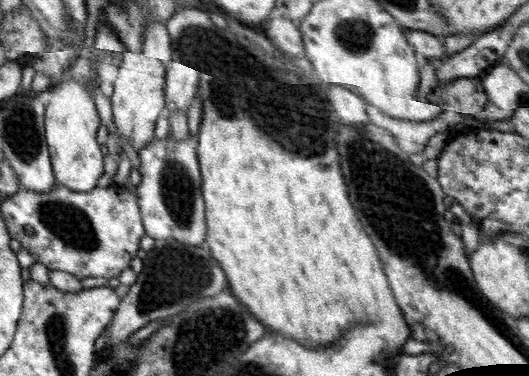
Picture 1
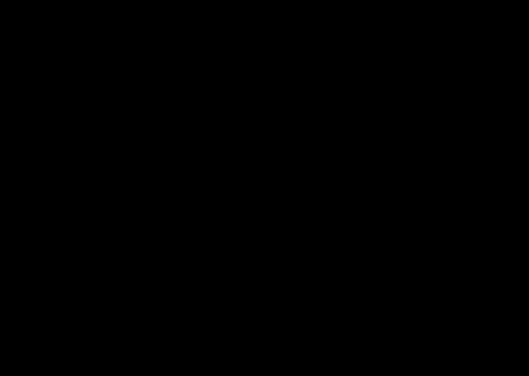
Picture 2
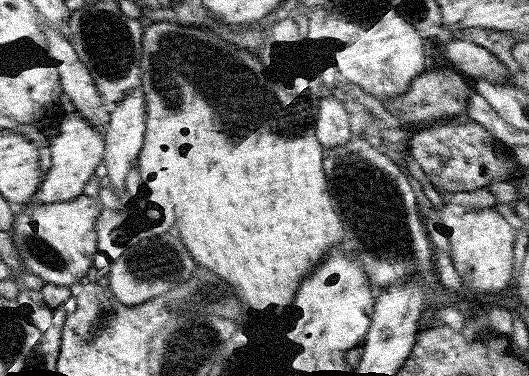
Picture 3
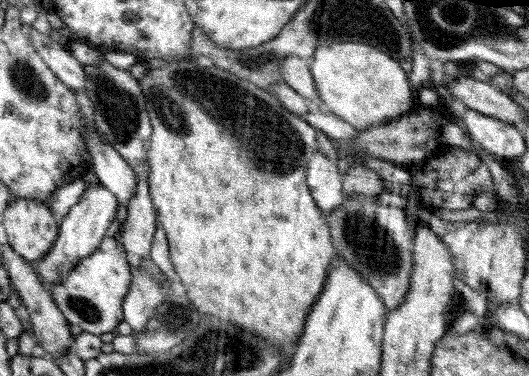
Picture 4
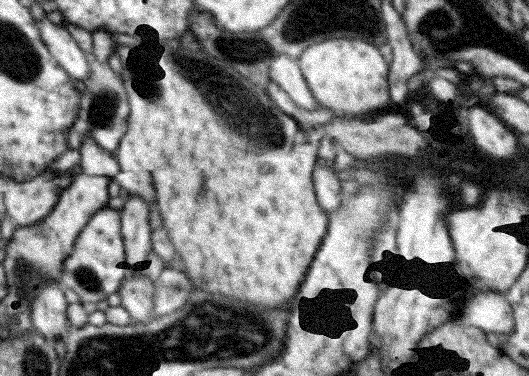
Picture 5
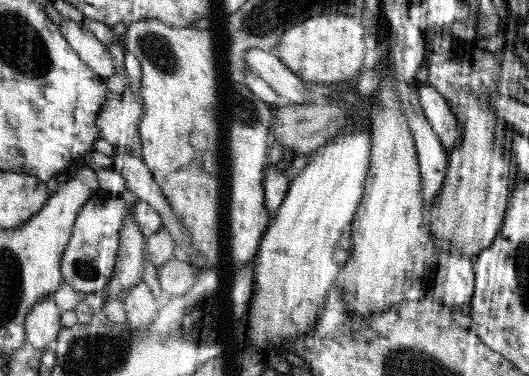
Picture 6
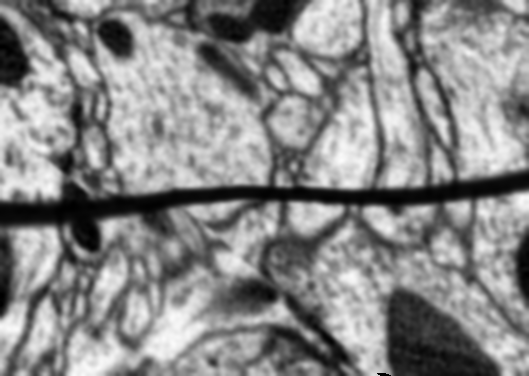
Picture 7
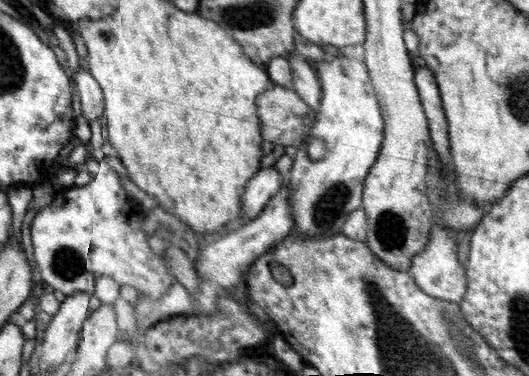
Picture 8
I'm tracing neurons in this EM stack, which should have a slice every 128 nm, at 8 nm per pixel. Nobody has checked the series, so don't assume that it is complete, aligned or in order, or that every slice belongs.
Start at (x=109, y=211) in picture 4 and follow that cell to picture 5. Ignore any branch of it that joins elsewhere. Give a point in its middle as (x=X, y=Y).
(x=36, y=254)

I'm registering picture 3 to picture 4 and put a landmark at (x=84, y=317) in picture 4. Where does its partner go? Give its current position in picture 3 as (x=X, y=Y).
(x=54, y=266)

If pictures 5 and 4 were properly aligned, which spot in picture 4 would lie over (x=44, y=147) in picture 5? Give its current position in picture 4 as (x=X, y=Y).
(x=68, y=175)

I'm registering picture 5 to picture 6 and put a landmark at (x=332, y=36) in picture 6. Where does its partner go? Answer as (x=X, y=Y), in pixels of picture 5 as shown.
(x=355, y=55)

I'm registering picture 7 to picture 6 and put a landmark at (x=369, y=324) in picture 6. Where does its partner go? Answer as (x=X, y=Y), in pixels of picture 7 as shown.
(x=377, y=280)

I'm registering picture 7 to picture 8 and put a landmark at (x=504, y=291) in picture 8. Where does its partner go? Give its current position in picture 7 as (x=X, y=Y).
(x=513, y=258)

